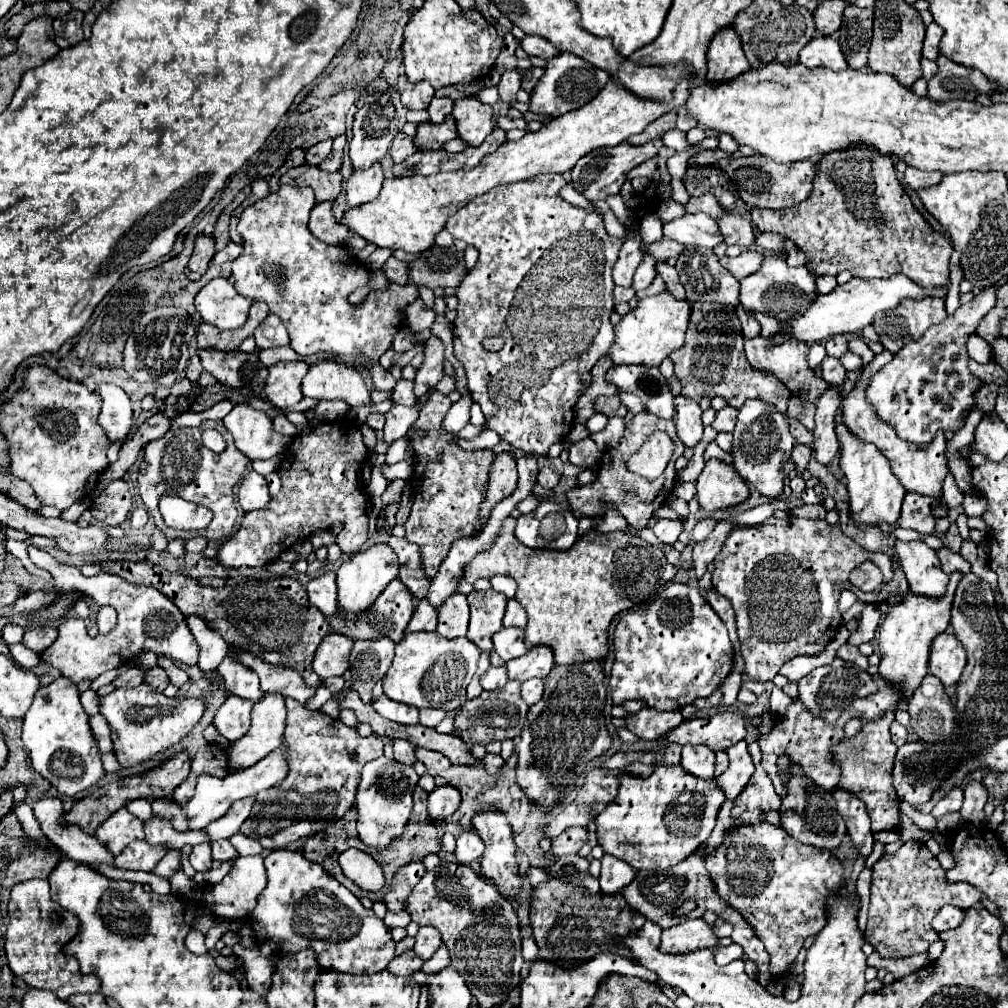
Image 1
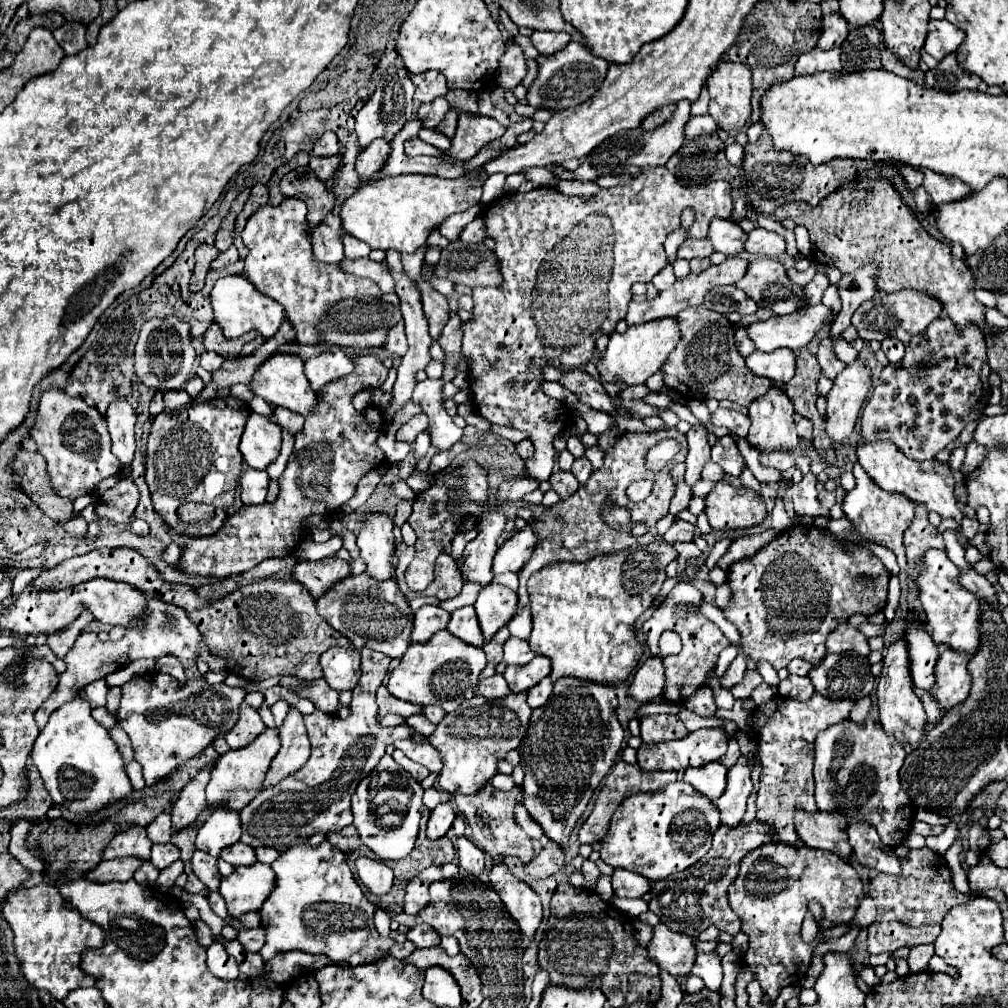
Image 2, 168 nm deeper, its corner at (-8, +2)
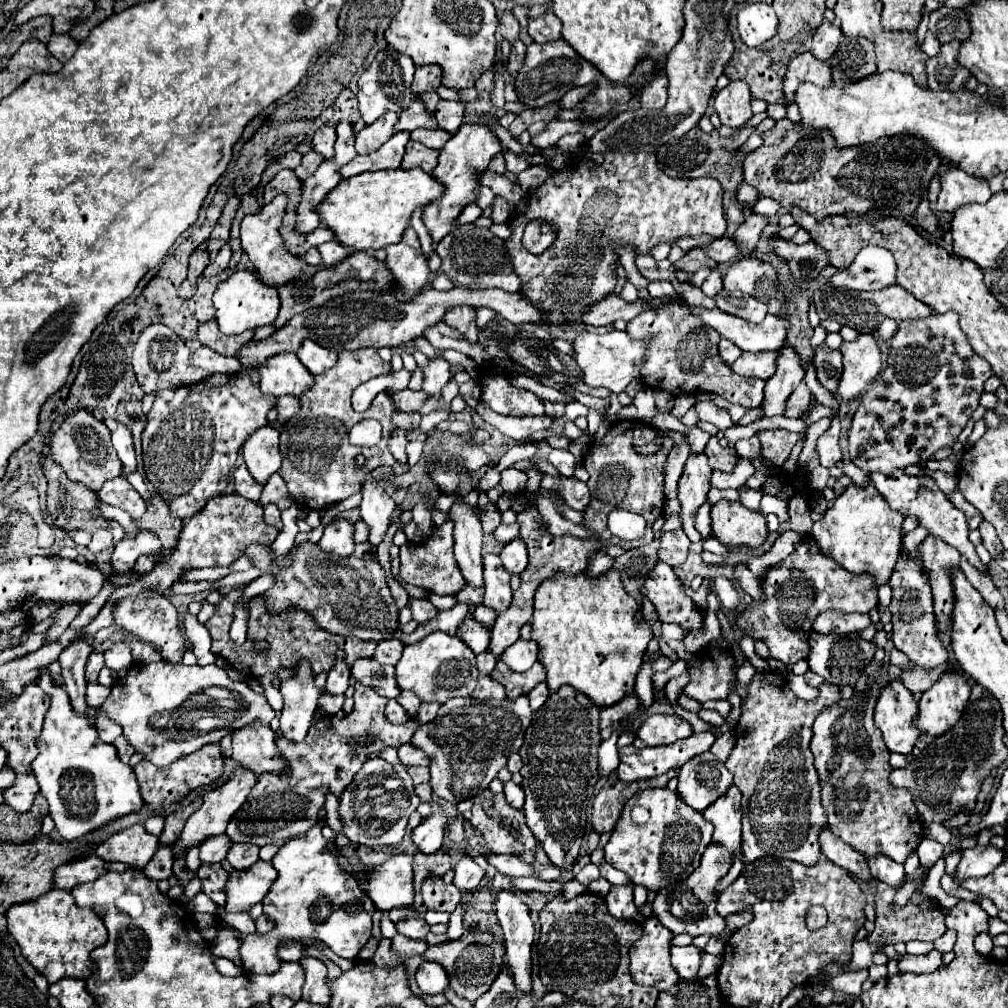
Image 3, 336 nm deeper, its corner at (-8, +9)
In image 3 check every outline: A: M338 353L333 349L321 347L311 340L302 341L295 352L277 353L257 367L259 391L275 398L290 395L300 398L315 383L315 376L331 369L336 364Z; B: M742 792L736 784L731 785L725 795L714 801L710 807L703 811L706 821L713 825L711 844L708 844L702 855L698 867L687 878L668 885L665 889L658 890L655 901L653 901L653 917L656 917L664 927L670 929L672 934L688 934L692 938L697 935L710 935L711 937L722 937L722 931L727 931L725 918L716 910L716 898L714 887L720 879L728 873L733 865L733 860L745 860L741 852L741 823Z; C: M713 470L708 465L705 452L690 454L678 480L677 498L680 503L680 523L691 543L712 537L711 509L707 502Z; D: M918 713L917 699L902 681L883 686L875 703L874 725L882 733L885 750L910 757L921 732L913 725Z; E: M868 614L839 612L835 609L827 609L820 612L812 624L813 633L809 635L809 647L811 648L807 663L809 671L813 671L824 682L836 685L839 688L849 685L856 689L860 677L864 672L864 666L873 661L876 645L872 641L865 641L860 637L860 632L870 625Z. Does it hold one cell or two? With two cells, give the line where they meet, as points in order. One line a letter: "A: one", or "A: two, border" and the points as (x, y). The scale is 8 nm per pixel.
A: two, border (295, 351), (297, 358), (314, 376)
B: two, border (711, 844), (721, 844), (733, 859)
C: two, border (707, 502), (704, 502), (697, 509), (694, 517), (695, 529), (702, 539)
D: one
E: two, border (813, 632), (857, 632), (859, 634)

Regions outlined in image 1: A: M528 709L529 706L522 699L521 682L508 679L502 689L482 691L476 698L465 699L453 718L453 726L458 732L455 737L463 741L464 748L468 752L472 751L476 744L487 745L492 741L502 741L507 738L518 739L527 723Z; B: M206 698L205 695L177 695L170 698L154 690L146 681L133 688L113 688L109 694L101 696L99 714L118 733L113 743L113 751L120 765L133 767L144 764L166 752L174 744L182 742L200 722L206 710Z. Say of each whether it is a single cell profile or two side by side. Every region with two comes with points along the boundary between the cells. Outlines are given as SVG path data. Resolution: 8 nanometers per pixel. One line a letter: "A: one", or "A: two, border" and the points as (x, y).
A: one
B: one

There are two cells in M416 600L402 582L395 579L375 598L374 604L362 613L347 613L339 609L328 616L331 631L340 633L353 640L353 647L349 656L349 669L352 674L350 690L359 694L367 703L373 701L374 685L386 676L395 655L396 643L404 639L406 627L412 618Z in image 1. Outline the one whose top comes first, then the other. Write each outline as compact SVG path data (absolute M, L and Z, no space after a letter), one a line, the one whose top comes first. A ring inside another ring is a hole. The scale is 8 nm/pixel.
M395 579L389 582L382 594L375 598L374 604L367 610L363 610L362 613L347 613L339 609L332 616L328 616L327 620L330 623L331 631L347 636L353 641L390 638L391 641L398 643L404 639L406 627L412 618L415 605L416 600L412 594L402 582Z
M390 638L353 641L349 656L352 674L350 690L367 703L373 701L374 685L386 676L395 655L396 643Z

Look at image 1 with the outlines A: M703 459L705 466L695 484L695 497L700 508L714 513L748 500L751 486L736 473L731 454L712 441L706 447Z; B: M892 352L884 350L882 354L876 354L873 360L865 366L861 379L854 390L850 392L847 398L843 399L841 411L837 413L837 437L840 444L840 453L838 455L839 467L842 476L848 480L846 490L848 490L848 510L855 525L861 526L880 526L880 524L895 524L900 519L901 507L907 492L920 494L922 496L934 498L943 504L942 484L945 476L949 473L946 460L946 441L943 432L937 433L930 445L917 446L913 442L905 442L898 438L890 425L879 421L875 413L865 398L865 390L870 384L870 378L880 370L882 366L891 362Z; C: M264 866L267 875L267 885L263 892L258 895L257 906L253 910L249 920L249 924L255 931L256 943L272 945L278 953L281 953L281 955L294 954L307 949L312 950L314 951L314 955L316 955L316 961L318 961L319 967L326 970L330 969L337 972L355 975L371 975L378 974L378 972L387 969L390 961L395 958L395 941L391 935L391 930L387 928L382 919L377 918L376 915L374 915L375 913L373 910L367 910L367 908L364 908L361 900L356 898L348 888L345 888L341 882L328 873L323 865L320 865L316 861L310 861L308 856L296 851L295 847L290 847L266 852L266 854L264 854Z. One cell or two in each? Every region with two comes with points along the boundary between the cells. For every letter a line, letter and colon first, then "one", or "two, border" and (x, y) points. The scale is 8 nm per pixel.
A: two, border (705, 461), (716, 458), (732, 465)
B: two, border (841, 411), (842, 424), (858, 440), (872, 444), (886, 458), (891, 472), (907, 491)
C: one

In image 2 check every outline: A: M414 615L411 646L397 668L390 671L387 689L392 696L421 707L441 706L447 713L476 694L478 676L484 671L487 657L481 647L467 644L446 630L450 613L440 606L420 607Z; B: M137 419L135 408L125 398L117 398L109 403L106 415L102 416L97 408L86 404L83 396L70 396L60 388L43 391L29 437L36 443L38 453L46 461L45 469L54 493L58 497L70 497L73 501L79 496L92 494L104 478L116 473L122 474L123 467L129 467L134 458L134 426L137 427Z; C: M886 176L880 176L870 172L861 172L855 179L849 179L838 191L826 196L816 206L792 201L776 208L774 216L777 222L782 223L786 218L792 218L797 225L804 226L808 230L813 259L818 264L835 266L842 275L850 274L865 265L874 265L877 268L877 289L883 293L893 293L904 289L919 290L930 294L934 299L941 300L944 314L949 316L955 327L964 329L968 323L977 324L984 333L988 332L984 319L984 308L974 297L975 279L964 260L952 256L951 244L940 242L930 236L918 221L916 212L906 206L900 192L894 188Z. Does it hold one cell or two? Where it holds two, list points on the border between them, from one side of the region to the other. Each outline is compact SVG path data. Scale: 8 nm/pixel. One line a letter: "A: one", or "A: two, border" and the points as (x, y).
A: two, border (445, 629), (436, 631), (425, 641), (411, 643)
B: two, border (105, 416), (107, 431), (110, 437), (110, 449), (123, 466)
C: one

